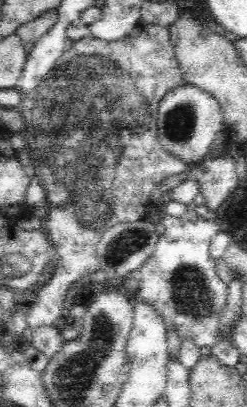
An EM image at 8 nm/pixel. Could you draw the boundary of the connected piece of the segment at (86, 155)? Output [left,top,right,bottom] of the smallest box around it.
[17,19,191,331]

